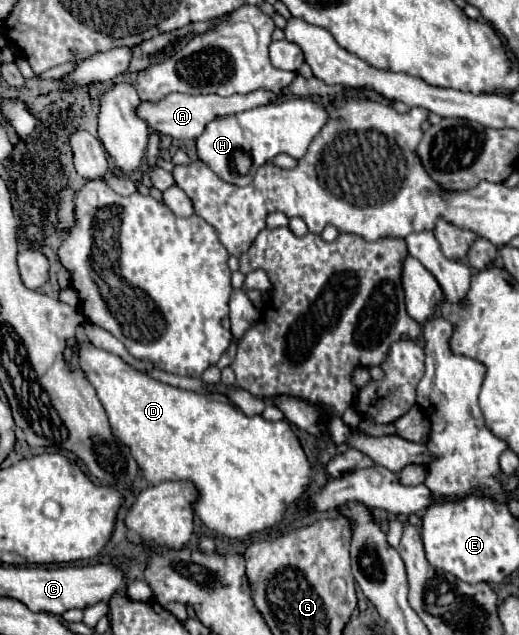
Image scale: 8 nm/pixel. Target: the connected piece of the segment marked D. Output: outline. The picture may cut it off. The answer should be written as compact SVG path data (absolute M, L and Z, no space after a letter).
M91 343L79 345L79 363L109 415L113 435L131 449L143 477L153 485L159 485L161 479L189 481L197 491L191 507L211 531L231 539L245 539L251 533L273 529L283 521L287 507L297 503L313 483L311 463L297 435L291 431L289 421L283 419L273 423L265 421L261 415L247 417L223 395L193 393L159 383L135 371L121 357L97 349Z

